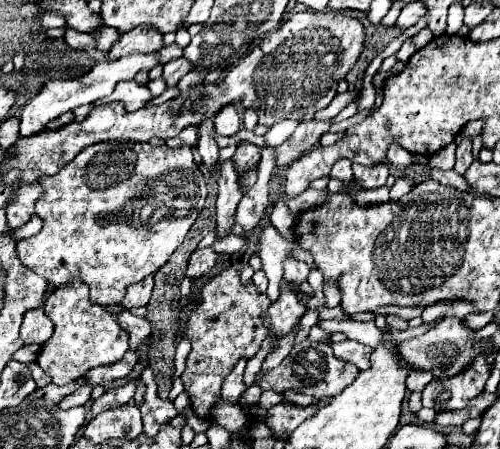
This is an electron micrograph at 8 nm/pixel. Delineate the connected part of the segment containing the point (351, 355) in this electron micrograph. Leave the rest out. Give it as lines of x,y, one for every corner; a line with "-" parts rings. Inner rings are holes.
345,339
343,343
333,343
333,351
335,351
335,357
353,363
357,369
361,369
361,371
369,369
369,355
373,351
371,347

